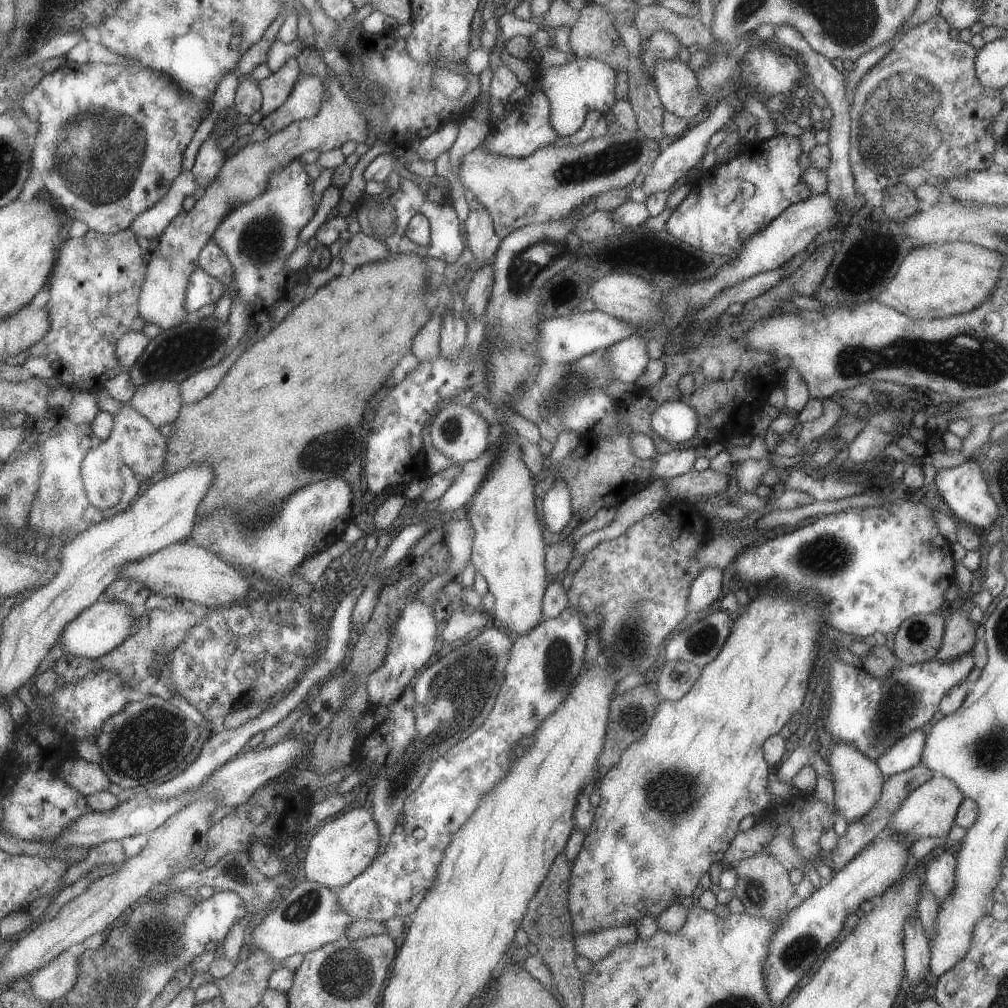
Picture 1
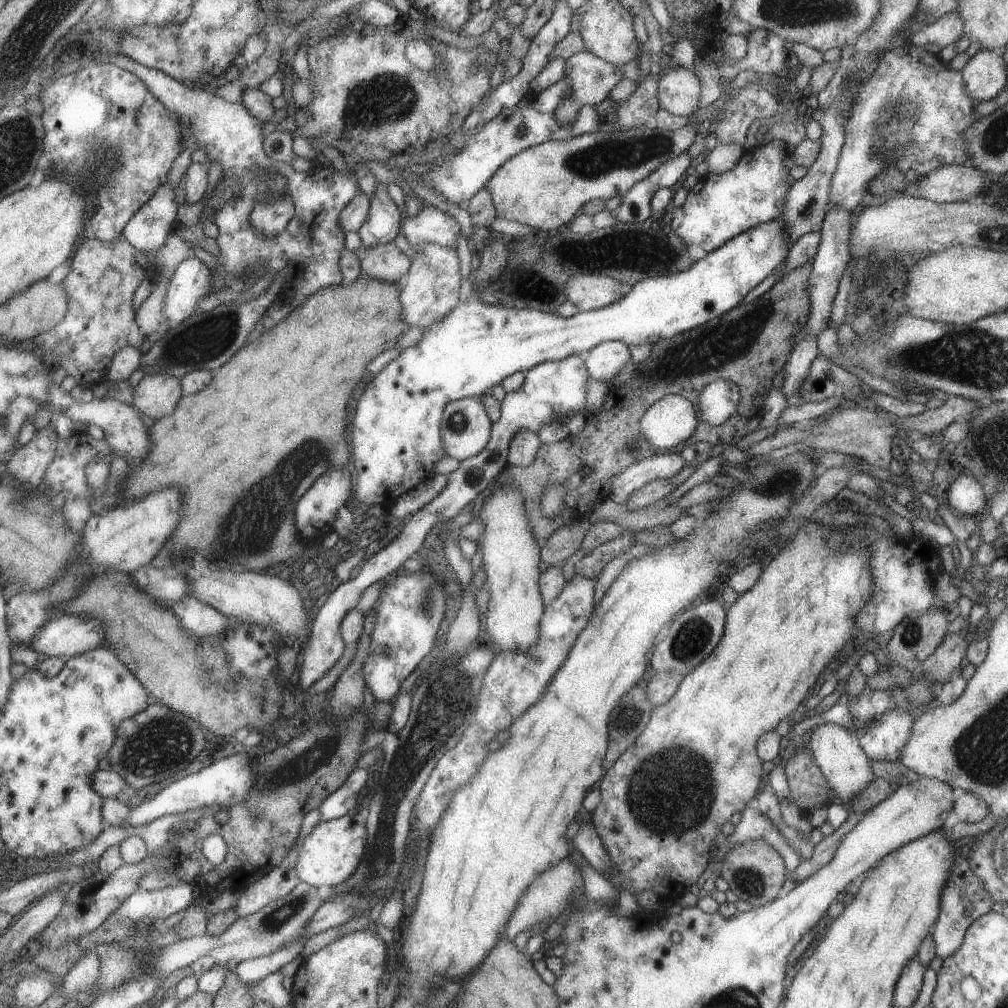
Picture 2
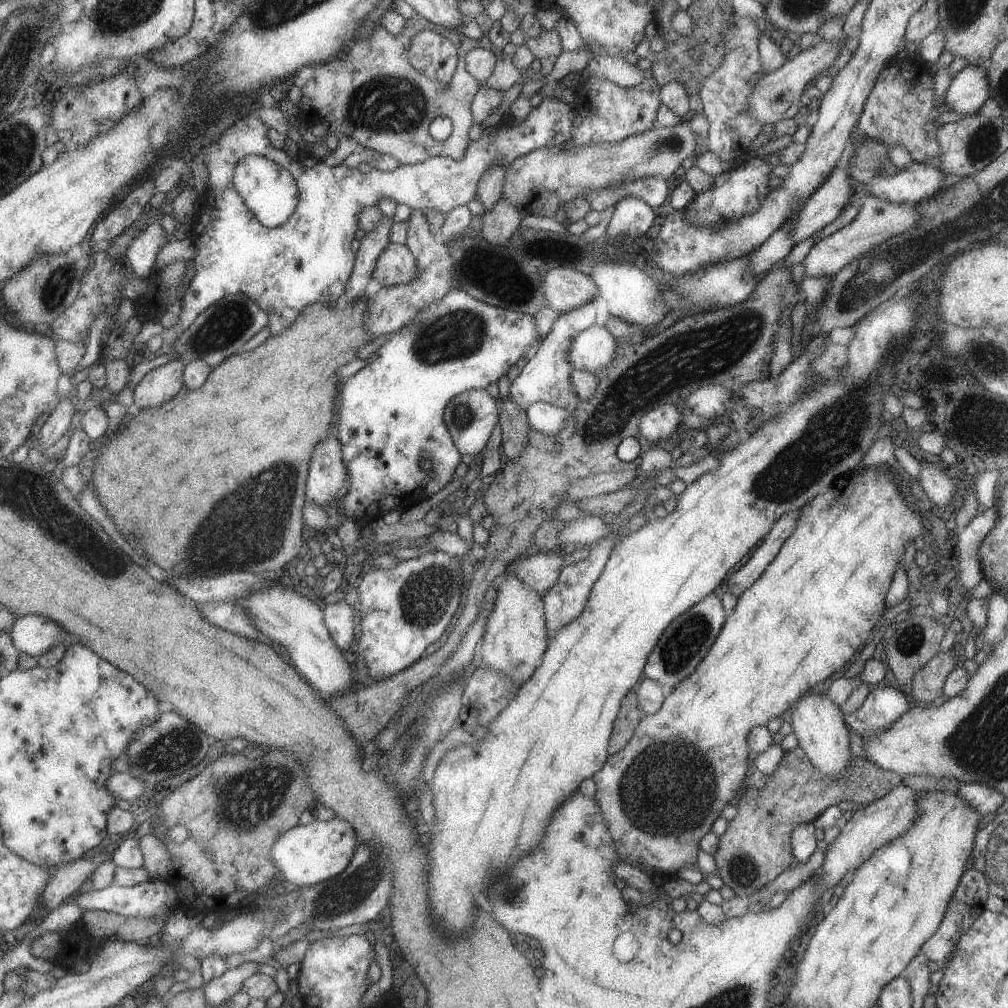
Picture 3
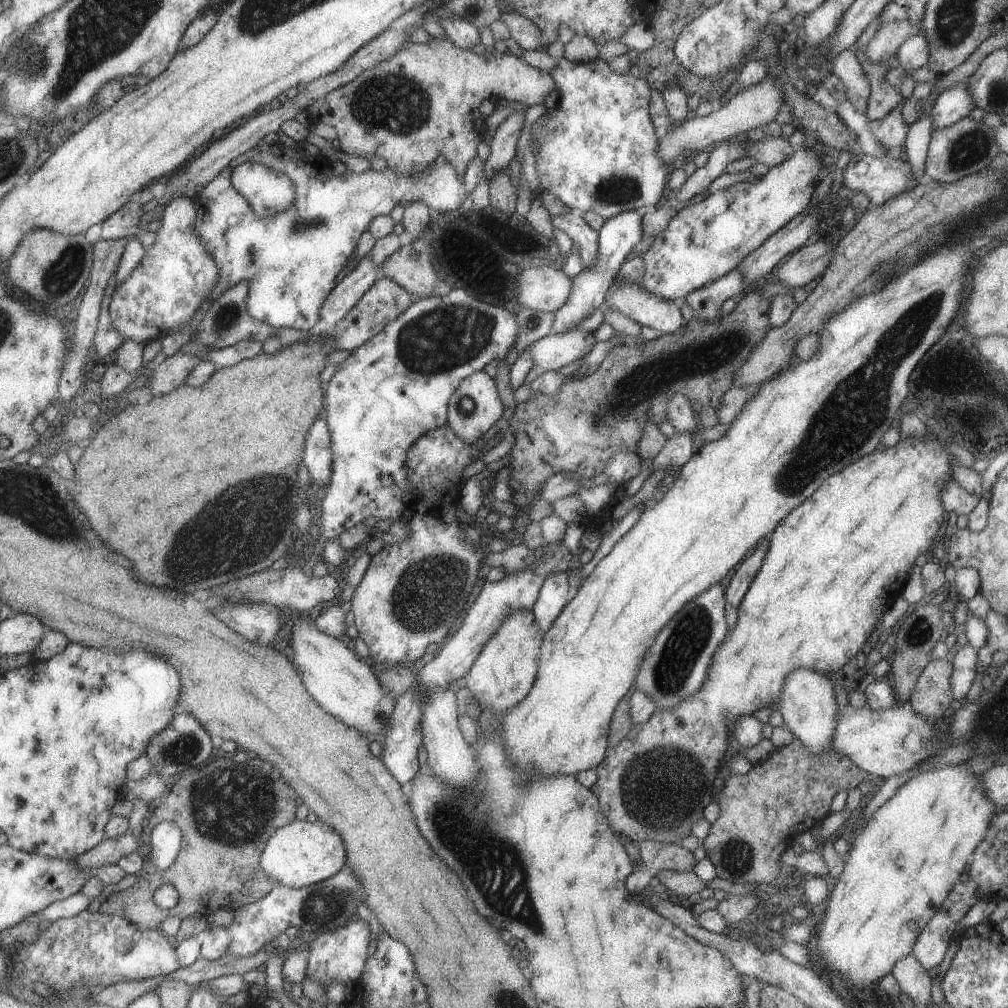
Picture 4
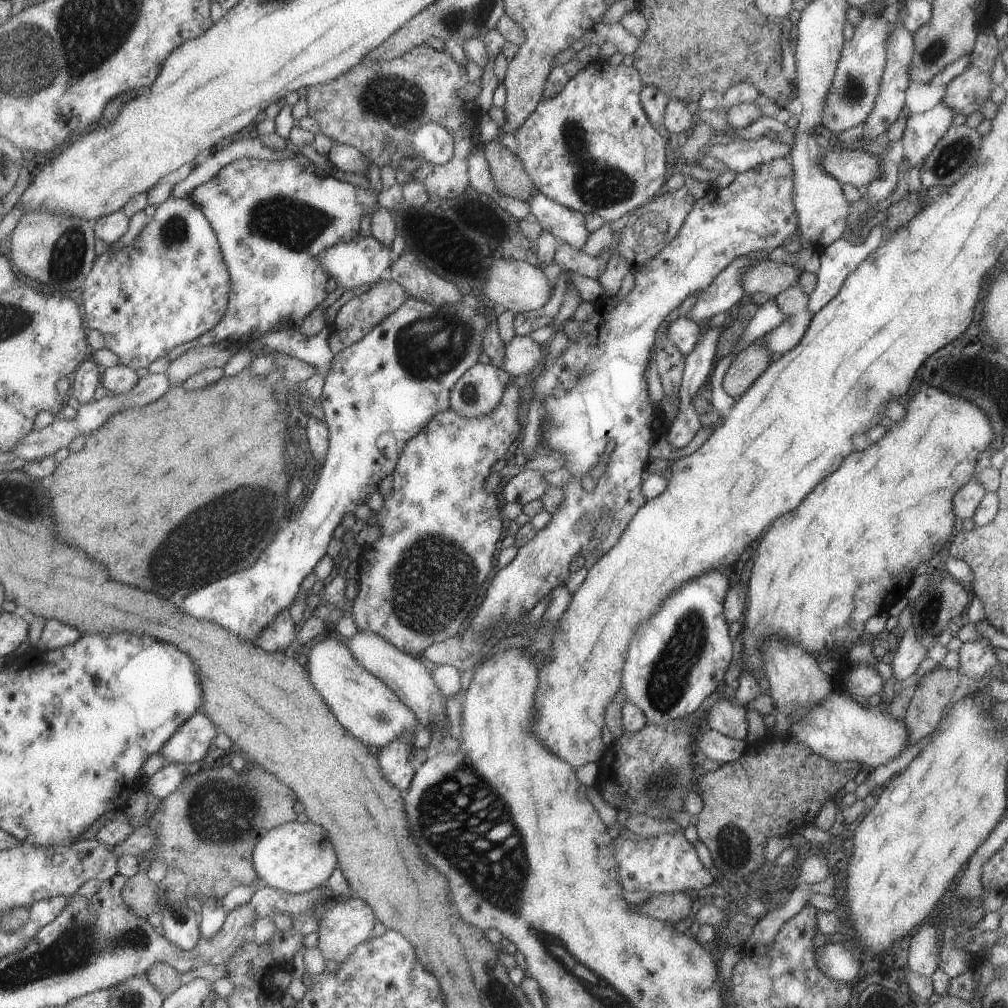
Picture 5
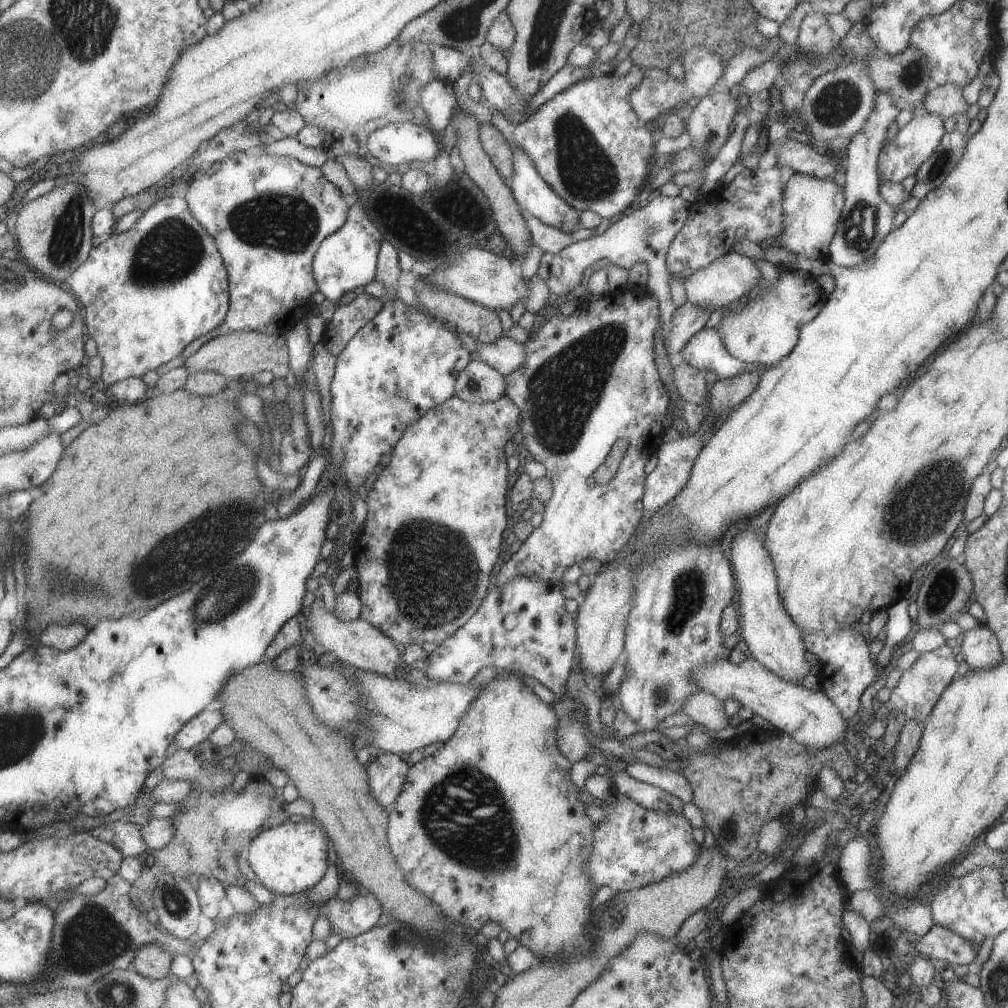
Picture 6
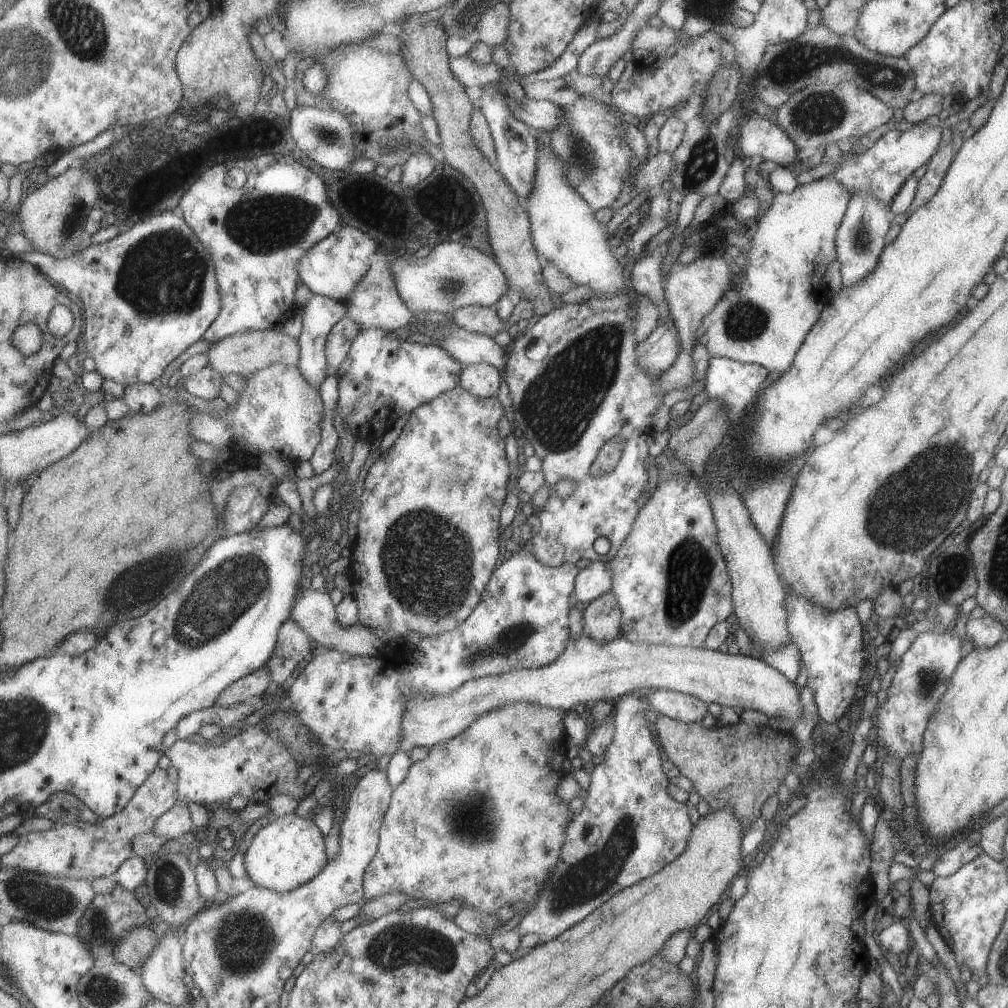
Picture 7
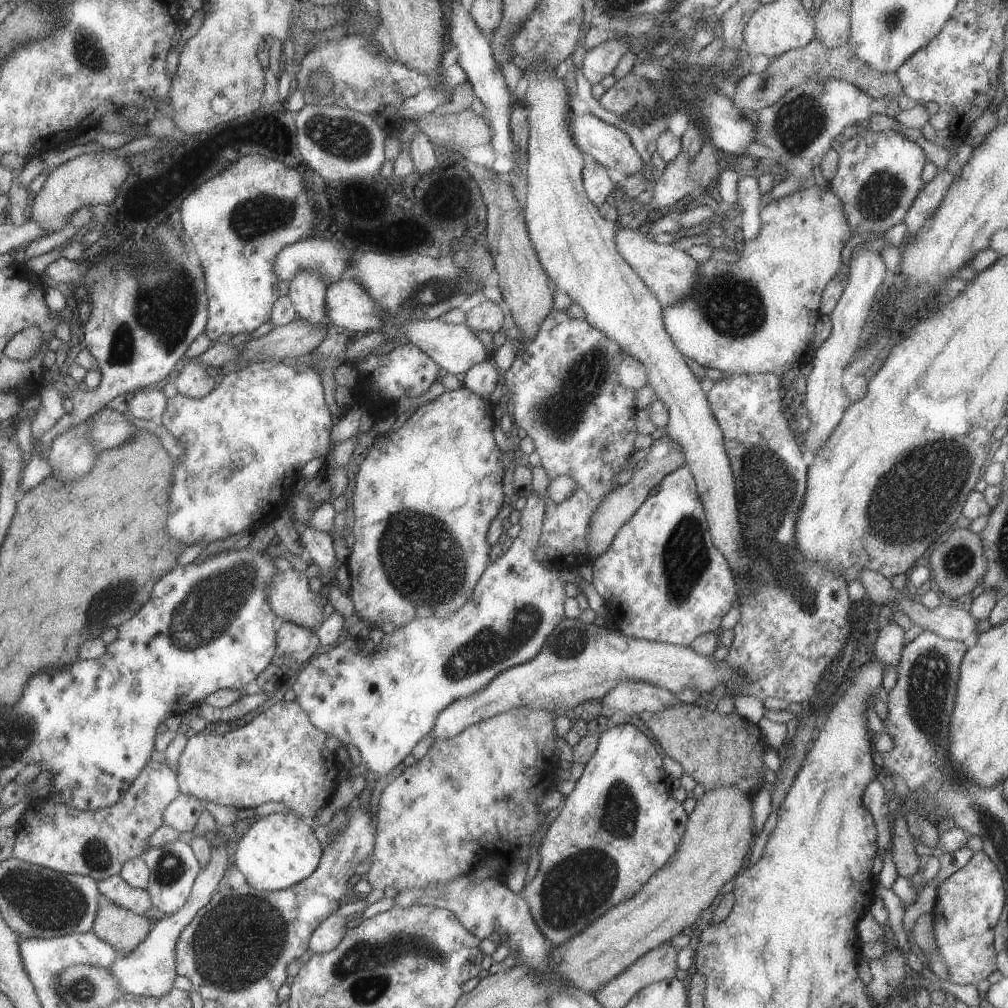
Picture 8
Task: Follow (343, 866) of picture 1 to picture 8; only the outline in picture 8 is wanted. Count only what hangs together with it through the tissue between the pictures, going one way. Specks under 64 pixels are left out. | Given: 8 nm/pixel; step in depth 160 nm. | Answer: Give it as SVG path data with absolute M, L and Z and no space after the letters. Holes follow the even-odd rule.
M271 813L254 820L253 824L240 838L236 838L234 847L234 864L249 886L258 891L278 891L297 884L307 878L318 865L323 845L313 833L312 823L295 813Z

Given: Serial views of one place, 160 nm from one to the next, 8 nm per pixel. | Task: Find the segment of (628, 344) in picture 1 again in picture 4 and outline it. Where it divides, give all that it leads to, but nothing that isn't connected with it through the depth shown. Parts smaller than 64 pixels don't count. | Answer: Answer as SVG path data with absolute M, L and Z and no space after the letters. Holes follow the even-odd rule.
M569 329L567 333L553 333L531 342L527 350L533 367L544 373L583 360L595 344L593 332Z

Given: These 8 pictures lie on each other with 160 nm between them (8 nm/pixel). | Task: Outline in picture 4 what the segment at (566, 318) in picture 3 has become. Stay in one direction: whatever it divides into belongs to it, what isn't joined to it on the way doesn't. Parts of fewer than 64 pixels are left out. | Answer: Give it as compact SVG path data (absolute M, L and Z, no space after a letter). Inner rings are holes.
M637 211L623 212L623 214L617 214L617 216L604 220L598 231L595 264L583 269L574 277L575 288L569 292L569 298L565 300L565 304L554 313L555 320L550 329L551 334L567 333L568 329L573 329L583 318L587 318L593 310L604 304L607 288L616 278L625 257L642 245L641 234L641 216L637 214Z

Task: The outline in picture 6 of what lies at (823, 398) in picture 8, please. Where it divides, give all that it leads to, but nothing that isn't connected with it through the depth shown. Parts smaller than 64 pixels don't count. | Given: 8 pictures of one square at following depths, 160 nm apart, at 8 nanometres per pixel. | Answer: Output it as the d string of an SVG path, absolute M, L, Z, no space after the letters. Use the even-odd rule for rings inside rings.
M876 92L871 116L865 120L861 131L850 138L846 153L842 155L845 171L844 206L839 214L835 234L828 245L828 260L843 268L867 262L877 246L893 230L892 221L896 213L879 195L877 172L877 158L885 144L887 126L900 112L891 102L893 100L889 100L887 94Z

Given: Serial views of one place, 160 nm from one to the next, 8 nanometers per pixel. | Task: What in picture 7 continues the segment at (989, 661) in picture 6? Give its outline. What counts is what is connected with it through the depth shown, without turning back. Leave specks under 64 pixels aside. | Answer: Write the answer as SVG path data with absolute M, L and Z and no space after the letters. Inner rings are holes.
M985 614L981 619L973 619L967 616L967 622L964 625L965 637L971 639L973 648L989 648L995 646L999 640L1005 639L1007 633L1003 624L993 618L991 614Z

